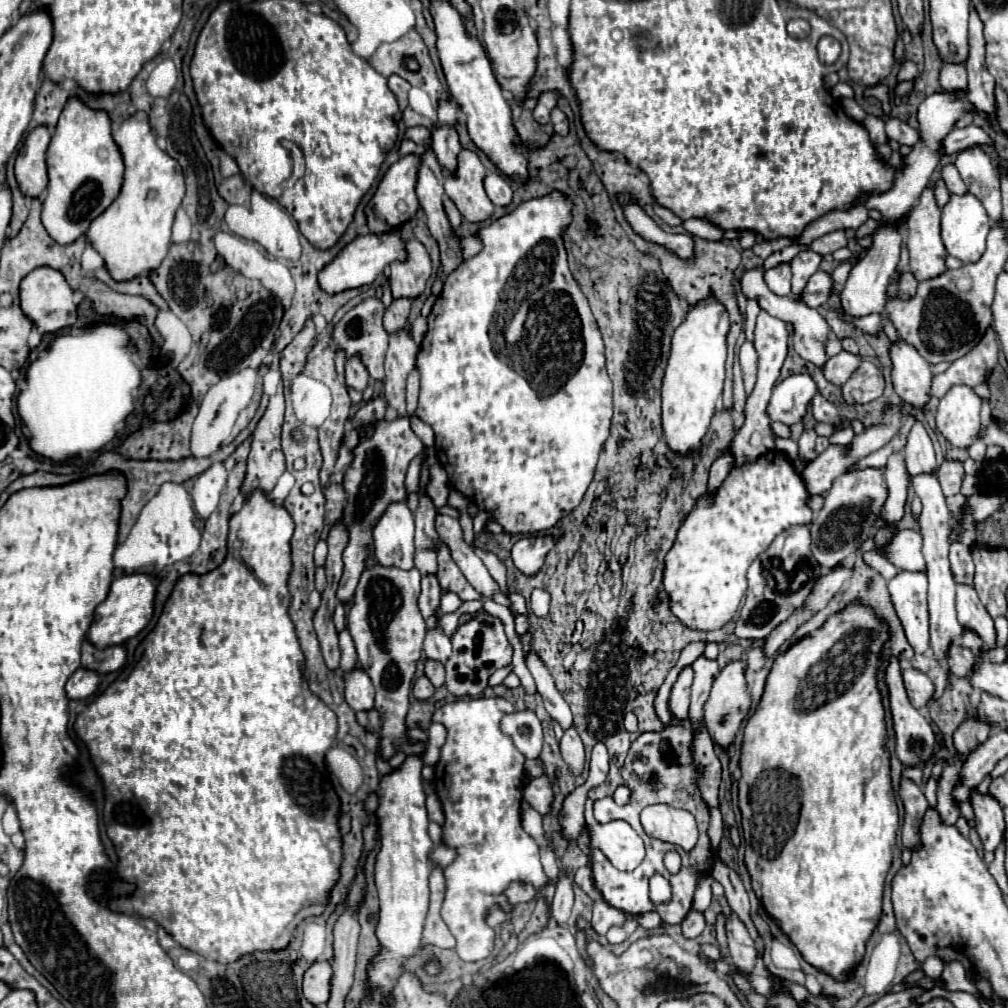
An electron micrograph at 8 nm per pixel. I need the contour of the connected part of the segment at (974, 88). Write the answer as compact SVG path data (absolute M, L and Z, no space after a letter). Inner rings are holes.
M971 7L969 19L969 59L967 59L967 73L969 73L969 103L977 109L987 113L993 121L995 115L995 79L985 65L985 43L983 43L983 23L979 15L975 15L975 7Z

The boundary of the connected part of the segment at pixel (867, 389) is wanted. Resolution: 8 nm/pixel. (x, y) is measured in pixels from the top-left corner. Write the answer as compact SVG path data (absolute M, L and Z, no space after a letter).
M861 361L857 371L841 385L843 401L847 405L853 403L869 403L883 395L883 375L871 361Z

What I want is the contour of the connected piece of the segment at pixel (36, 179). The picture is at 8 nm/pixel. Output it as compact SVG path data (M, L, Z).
M39 125L27 133L25 143L15 161L15 177L19 187L29 197L39 197L47 187L45 153L51 141L51 131L47 125Z

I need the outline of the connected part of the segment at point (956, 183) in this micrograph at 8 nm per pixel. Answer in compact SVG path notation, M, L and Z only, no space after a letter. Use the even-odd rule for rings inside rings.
M953 165L943 167L943 181L945 181L949 193L953 193L953 195L965 195L967 193L967 185L961 181L959 171Z

